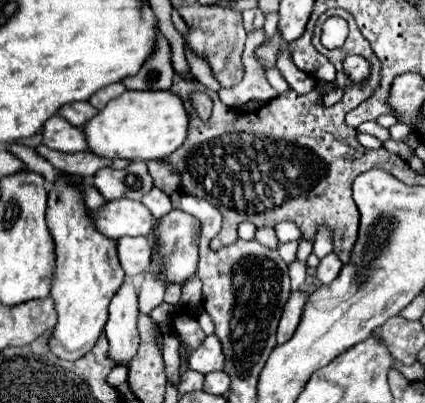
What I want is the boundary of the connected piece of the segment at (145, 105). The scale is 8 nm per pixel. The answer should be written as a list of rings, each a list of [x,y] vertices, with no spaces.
[[[127,90],[111,100],[89,122],[83,124],[87,148],[103,158],[159,160],[175,152],[187,138],[187,112],[183,102],[171,92],[133,92]]]

